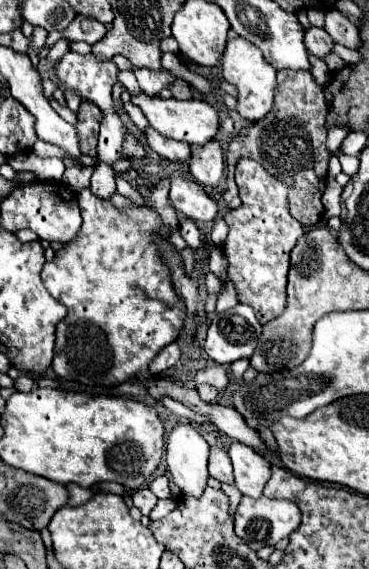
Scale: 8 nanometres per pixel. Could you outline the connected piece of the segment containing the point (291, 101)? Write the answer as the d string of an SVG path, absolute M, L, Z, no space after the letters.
M281 70L277 74L275 104L271 112L265 118L253 122L249 128L241 130L229 142L227 176L225 176L227 188L223 192L223 200L229 204L229 208L241 206L237 184L233 180L235 164L239 158L251 158L261 162L265 170L269 170L269 174L275 174L275 178L287 184L289 188L287 202L289 202L291 216L305 226L317 224L325 212L321 204L321 196L325 190L327 162L331 158L331 152L325 146L325 138L327 138L325 118L327 118L327 102L323 90L315 84L311 72Z

